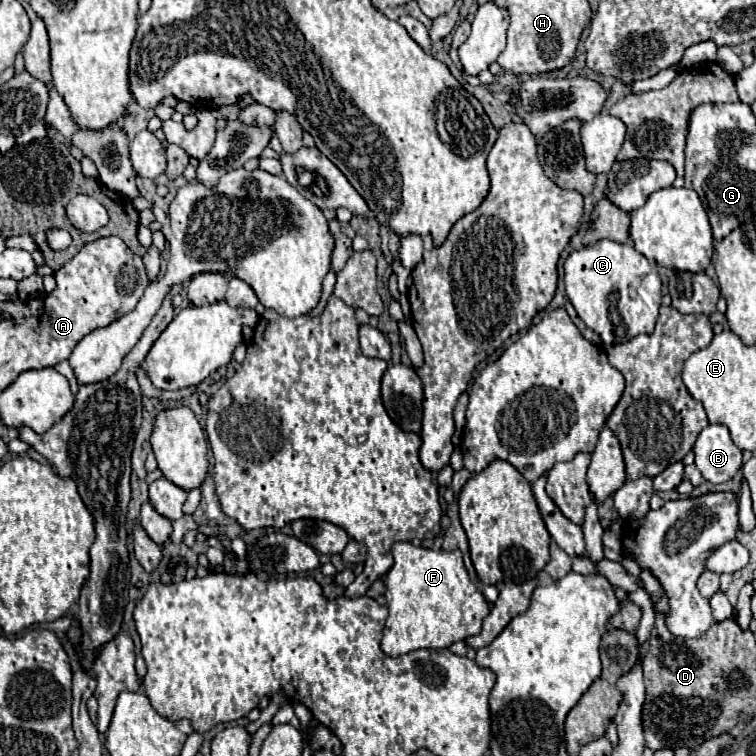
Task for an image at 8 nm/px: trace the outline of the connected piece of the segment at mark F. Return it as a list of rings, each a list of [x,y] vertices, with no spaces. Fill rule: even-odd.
[[[396,542],[392,554],[394,566],[386,574],[384,594],[390,612],[382,638],[384,654],[402,656],[420,648],[442,650],[480,632],[490,608],[482,592],[472,584],[460,550],[430,550],[412,542]]]

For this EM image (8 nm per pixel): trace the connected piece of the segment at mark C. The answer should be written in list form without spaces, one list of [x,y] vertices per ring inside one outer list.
[[[600,240],[572,252],[564,264],[566,296],[578,316],[590,326],[604,344],[628,342],[638,334],[652,334],[662,300],[660,276],[648,260],[630,244]]]

